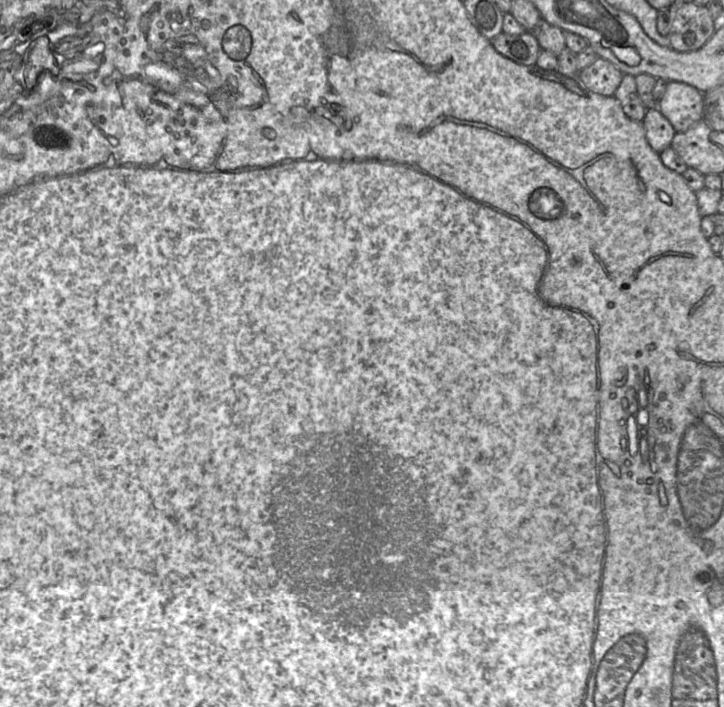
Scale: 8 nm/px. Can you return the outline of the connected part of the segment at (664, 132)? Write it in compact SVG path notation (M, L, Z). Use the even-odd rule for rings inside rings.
M656 106L646 110L642 124L647 142L657 154L671 145L676 131Z

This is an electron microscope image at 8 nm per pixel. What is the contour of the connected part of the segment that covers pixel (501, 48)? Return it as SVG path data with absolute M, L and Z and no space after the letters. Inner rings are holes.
M501 32L490 42L497 53L525 66L536 65L541 52L534 32L525 32L521 35L508 35Z

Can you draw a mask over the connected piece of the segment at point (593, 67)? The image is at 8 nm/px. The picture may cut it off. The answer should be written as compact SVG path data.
M599 57L578 73L579 80L588 90L603 96L614 96L623 75L614 64Z

